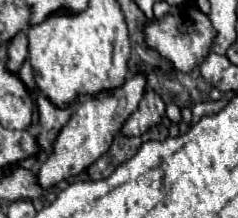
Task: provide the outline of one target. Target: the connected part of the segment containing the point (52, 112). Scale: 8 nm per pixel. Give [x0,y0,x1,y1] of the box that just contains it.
[38,94,74,152]

